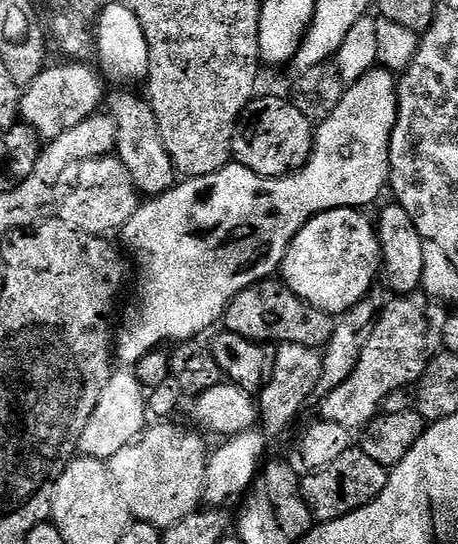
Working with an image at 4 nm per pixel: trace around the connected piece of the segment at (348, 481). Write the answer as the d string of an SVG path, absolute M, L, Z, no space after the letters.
M351 448L322 470L310 470L301 478L301 495L314 523L339 520L371 504L387 488L390 467L378 464L360 448Z

